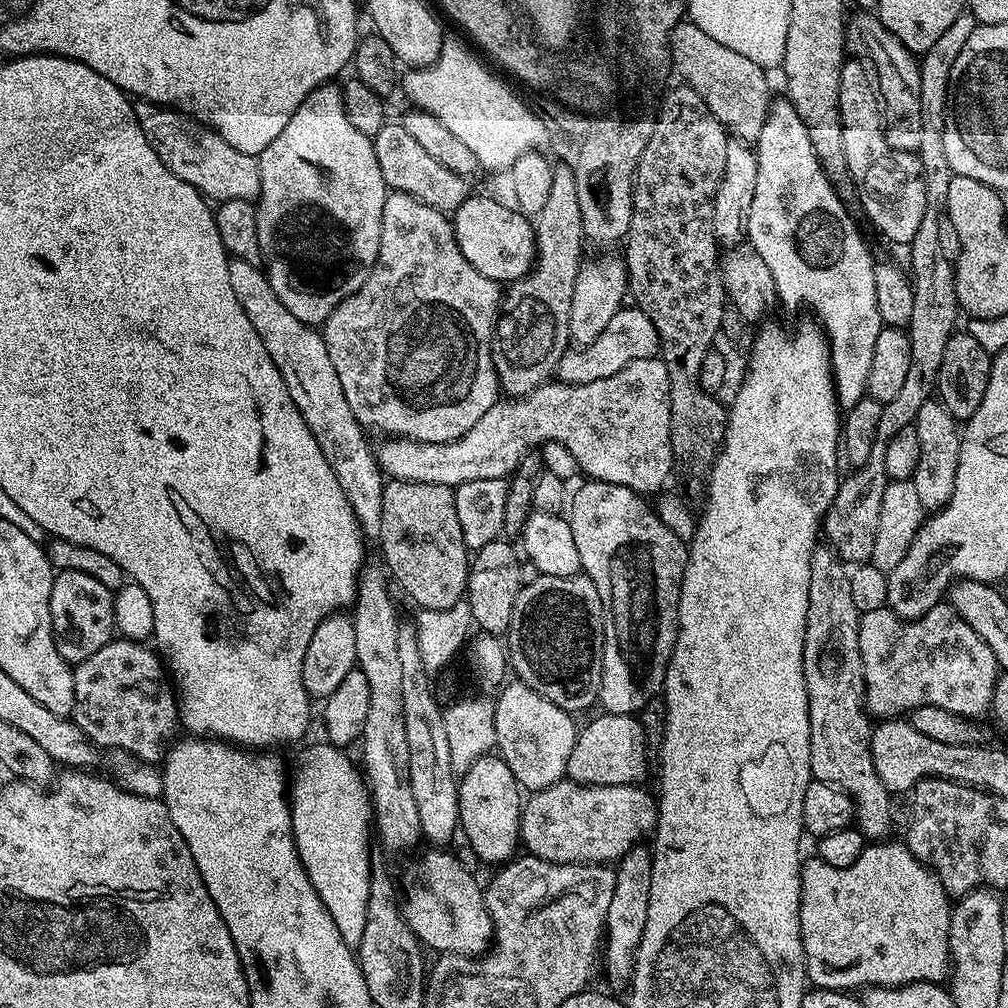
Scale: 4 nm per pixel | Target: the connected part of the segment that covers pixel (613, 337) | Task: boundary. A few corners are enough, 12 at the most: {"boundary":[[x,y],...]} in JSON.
{"boundary":[[625,306],[592,344],[565,352],[565,384],[618,374],[659,353],[641,308]]}

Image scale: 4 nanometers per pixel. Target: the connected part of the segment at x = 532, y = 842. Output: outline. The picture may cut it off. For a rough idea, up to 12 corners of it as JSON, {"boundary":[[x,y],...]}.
{"boundary":[[640,784],[531,793],[520,839],[555,864],[619,861],[656,827]]}

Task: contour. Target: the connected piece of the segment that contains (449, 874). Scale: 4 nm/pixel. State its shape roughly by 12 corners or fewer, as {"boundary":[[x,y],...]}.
{"boundary":[[432,846],[408,864],[404,921],[425,949],[482,956],[481,881]]}

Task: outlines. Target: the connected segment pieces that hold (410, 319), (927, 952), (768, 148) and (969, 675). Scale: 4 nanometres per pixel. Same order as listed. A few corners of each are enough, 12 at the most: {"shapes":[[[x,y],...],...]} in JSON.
{"shapes":[[[405,192],[322,335],[361,428],[445,444],[502,396],[502,288]],[[893,838],[800,865],[806,976],[950,972],[953,901]],[[787,98],[754,142],[747,243],[817,316],[841,409],[885,327],[863,234]],[[947,602],[863,613],[866,708],[980,718],[1002,672]]]}

